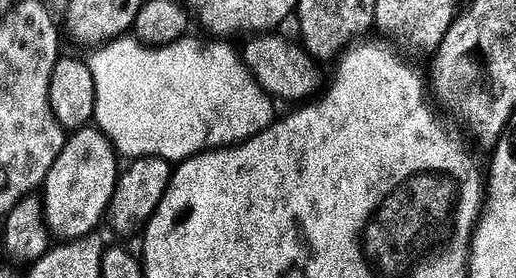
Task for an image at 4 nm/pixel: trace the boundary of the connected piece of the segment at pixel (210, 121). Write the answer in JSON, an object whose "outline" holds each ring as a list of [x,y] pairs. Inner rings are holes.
{"outline":[[[119,38],[95,47],[88,56],[92,78],[96,82],[96,110],[93,123],[114,141],[119,157],[135,160],[140,157],[160,157],[179,164],[215,148],[229,148],[245,144],[276,119],[275,101],[258,85],[258,79],[250,73],[245,59],[229,48],[226,42],[210,42],[194,56],[189,39],[177,44],[147,46],[137,38]]]}

